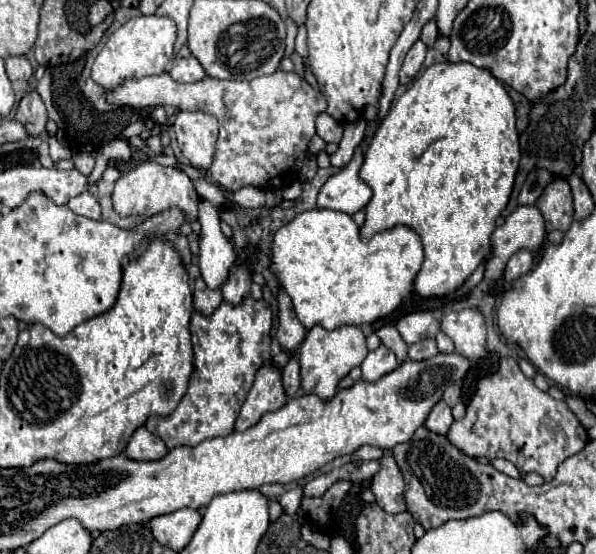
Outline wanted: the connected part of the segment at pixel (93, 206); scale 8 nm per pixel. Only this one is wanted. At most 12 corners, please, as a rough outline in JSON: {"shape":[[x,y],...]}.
{"shape":[[89,191],[69,199],[75,215],[101,219],[101,207]]}

